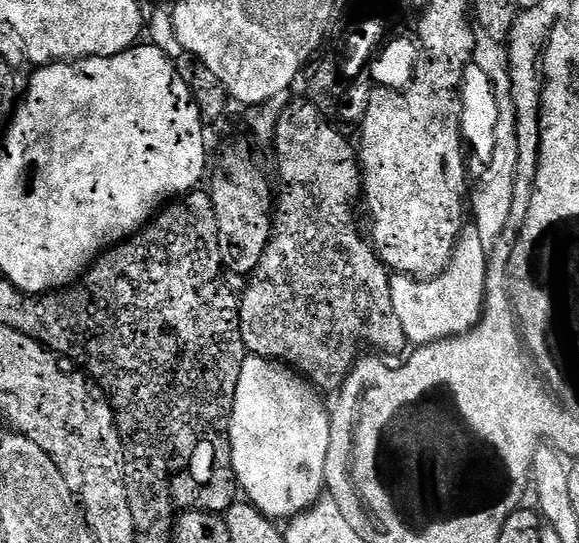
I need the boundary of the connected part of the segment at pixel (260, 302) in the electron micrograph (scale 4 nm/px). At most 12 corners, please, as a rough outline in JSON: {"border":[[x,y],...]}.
{"border":[[313,102],[271,130],[276,233],[246,351],[336,392],[406,349],[357,231],[358,151]]}

